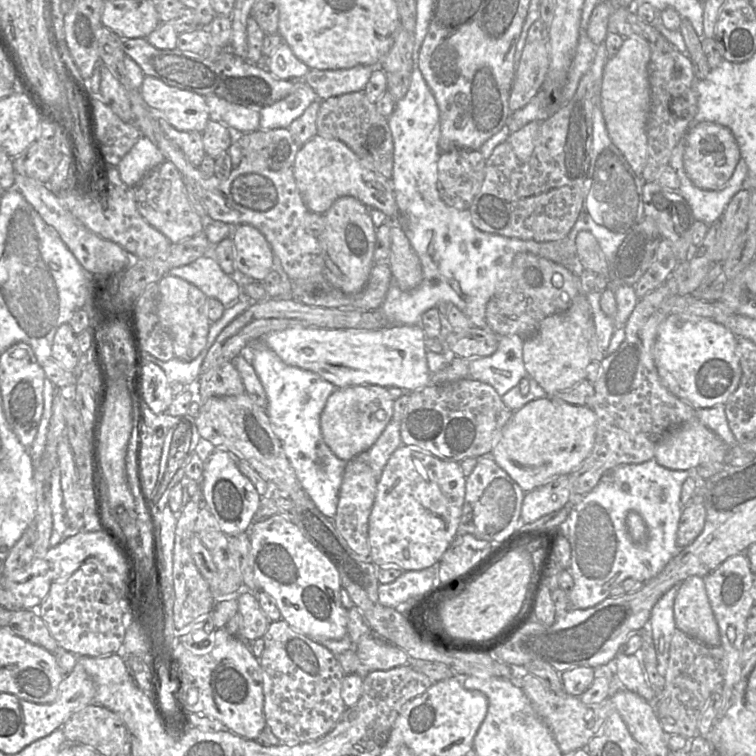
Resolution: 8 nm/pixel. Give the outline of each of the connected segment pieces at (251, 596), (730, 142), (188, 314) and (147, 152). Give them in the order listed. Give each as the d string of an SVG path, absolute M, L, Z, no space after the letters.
M253 592L243 593L238 597L237 601L238 611L242 616L239 637L246 642L262 638L271 621L263 613L256 594Z
M703 121L695 127L688 127L685 132L687 140L683 166L687 177L695 186L704 190L723 188L741 158L739 146L731 130L716 122Z
M164 275L158 281L159 301L157 315L161 325L170 334L174 355L183 361L194 360L207 342L211 322L207 316L207 296L190 282L172 275Z
M141 135L117 165L121 180L129 187L136 186L143 177L165 159L158 147Z

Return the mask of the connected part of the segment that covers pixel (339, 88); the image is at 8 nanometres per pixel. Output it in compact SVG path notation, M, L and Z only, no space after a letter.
M357 65L336 70L310 69L303 77L303 81L323 101L345 93L364 91L374 70L380 70L379 65Z

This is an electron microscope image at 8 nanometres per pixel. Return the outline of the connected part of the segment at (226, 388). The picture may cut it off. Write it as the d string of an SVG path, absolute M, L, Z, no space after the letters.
M231 361L200 374L198 386L202 403L212 397L233 396L245 392L240 375Z

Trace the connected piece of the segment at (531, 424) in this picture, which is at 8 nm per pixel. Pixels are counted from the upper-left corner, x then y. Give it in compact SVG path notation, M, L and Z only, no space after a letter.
M559 398L536 399L513 412L511 419L504 426L491 456L524 492L530 492L557 476L569 475L576 470L593 449L596 429L597 416L592 408L569 404Z

